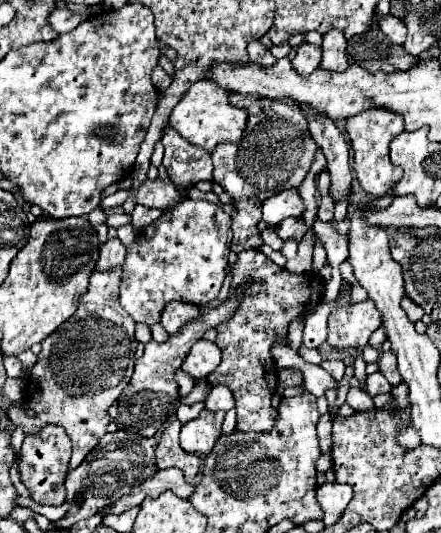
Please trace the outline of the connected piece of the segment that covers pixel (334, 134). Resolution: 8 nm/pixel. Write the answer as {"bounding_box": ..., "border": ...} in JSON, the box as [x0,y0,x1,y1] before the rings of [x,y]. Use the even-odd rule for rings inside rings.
{"bounding_box":[304,110,352,200],"border":[[[304,110],[304,116],[308,120],[308,130],[314,138],[314,142],[322,148],[326,160],[328,160],[328,172],[332,178],[330,196],[334,200],[344,198],[350,193],[352,174],[348,166],[348,144],[344,134],[336,128],[336,124],[328,118],[318,118],[318,114],[310,114],[310,110]]]}

